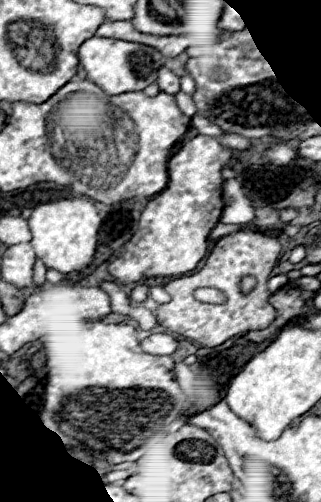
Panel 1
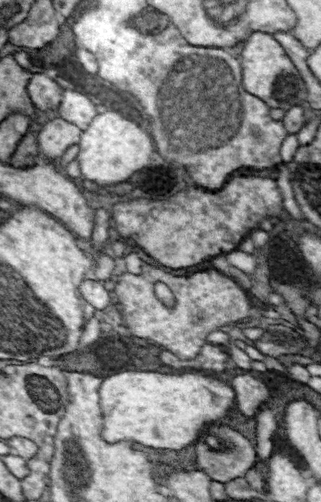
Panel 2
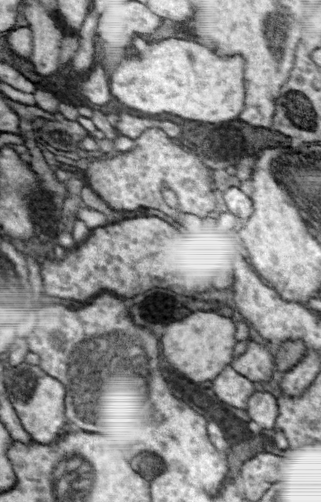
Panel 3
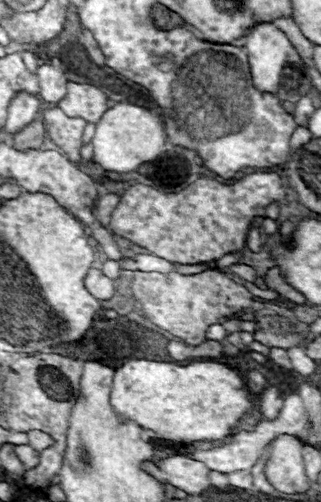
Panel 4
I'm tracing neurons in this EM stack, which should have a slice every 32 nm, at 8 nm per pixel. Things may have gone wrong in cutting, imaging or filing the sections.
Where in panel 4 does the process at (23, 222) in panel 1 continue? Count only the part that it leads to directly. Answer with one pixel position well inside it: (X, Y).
(85, 100)

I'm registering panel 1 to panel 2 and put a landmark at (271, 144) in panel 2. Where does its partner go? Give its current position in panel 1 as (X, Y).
(169, 112)

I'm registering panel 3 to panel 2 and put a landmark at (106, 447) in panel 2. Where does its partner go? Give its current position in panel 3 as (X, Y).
(244, 47)

